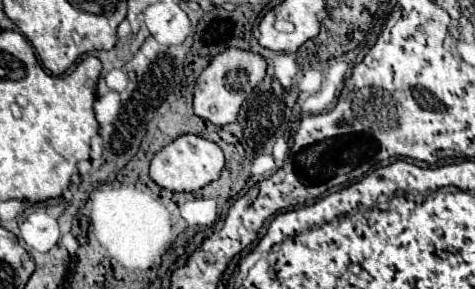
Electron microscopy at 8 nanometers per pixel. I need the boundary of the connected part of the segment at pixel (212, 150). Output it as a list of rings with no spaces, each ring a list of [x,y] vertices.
[[[185,133],[185,135],[177,137],[173,143],[169,143],[167,147],[163,147],[153,157],[149,177],[163,189],[197,191],[203,185],[217,179],[219,173],[223,171],[223,165],[225,165],[223,151],[221,151],[221,147],[217,143],[213,143],[209,139],[203,139],[199,135],[193,135],[193,133]]]

